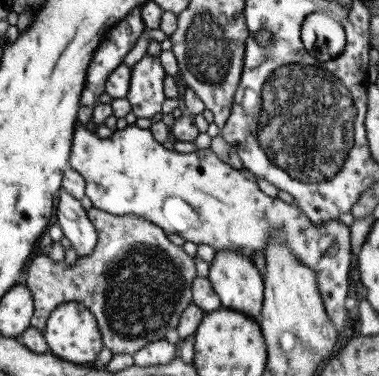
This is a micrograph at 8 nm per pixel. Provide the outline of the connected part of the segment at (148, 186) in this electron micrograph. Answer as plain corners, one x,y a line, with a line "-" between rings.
78,121
71,139
71,150
68,158
69,167
77,171
85,181
84,193
96,209
112,215
132,214
157,225
165,234
176,233
184,242
195,245
204,244
214,251
236,251
251,261
255,252
264,257
270,234
280,234
290,253
298,258
298,263
314,271
322,307
340,331
346,319
346,287
350,269
350,228
340,220
330,220
321,224
312,223
294,204
286,204
279,198
265,195
256,186
254,175
248,170
234,169
222,162
209,148
196,149
189,153
166,150
150,133
149,128
138,128
128,124
123,129
115,129
110,137
100,139
95,133
86,130

